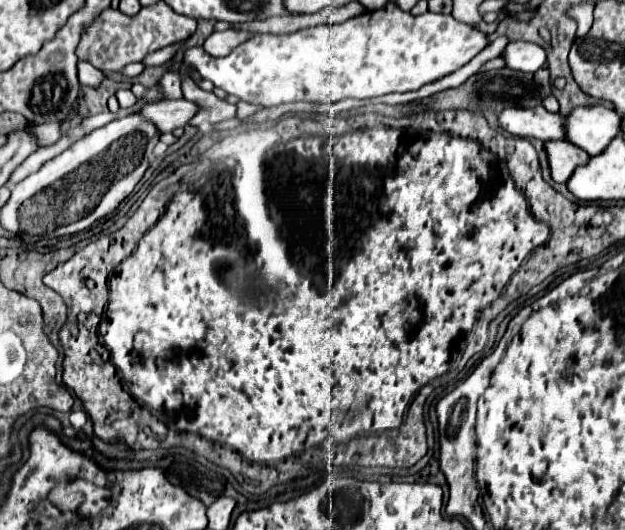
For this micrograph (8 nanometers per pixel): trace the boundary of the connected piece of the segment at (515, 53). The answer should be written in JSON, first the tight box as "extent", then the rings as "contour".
{"extent":[502,41,546,73],"contour":[[[516,41],[504,47],[502,59],[508,69],[522,71],[522,73],[534,73],[546,63],[546,51],[540,45]]]}

